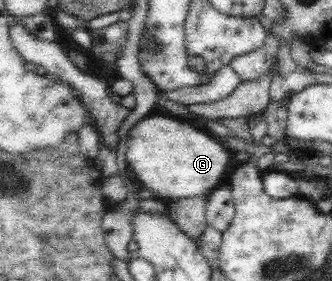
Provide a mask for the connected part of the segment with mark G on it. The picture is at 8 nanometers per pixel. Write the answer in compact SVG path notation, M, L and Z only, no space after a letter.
M171 114L142 118L129 131L126 163L135 181L152 189L161 200L208 195L230 165L232 151L216 135L176 120Z

